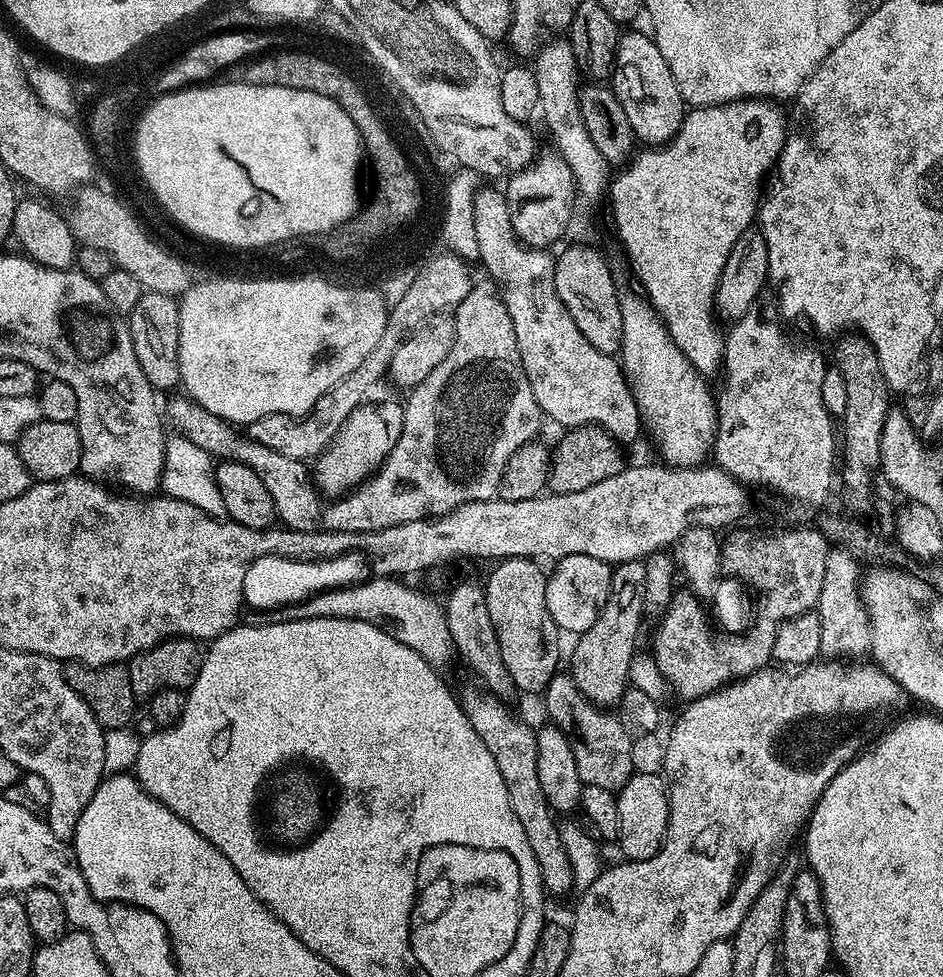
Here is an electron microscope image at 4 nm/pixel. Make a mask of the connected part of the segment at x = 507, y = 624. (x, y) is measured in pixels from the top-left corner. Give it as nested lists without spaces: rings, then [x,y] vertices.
[[[509,558],[501,560],[488,576],[488,584],[483,585],[486,594],[486,606],[490,606],[490,622],[494,622],[498,634],[498,646],[502,646],[502,662],[506,662],[506,670],[510,670],[510,678],[514,678],[517,693],[536,692],[543,694],[548,684],[558,675],[556,668],[560,664],[561,629],[556,627],[554,618],[546,606],[546,586],[548,576],[539,568],[532,558]]]

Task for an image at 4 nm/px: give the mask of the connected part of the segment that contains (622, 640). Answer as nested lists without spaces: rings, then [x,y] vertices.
[[[631,560],[625,564],[618,564],[612,568],[612,581],[606,602],[600,608],[598,618],[590,630],[579,633],[575,637],[576,645],[572,648],[572,669],[570,675],[578,690],[591,704],[597,706],[619,705],[625,688],[629,687],[627,670],[633,653],[638,650],[636,639],[640,636],[640,619],[646,616],[643,604],[645,593],[646,566],[643,560]]]

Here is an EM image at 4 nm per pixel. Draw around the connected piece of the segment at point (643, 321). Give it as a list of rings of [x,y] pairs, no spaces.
[[[621,283],[616,290],[618,310],[622,310],[622,342],[618,359],[624,370],[624,379],[632,391],[632,397],[640,411],[642,428],[652,435],[656,448],[660,451],[659,459],[665,465],[674,468],[695,468],[709,459],[716,442],[716,400],[714,392],[708,389],[709,381],[701,376],[693,364],[678,350],[678,346],[670,338],[664,319],[657,314],[654,306],[648,301],[643,291]]]

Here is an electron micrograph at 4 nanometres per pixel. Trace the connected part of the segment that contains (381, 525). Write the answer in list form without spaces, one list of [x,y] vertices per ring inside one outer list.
[[[484,278],[484,281],[473,283],[470,294],[462,298],[462,302],[454,309],[454,319],[456,321],[456,333],[454,334],[454,346],[450,346],[450,354],[422,378],[422,382],[411,389],[408,401],[403,401],[404,421],[398,442],[394,450],[384,459],[380,466],[380,471],[369,476],[363,484],[355,490],[333,499],[323,505],[318,521],[319,527],[326,532],[377,532],[386,530],[390,526],[402,526],[406,522],[418,522],[427,520],[429,516],[441,516],[466,502],[478,502],[479,500],[493,499],[499,493],[500,479],[504,473],[506,462],[521,448],[522,445],[537,439],[536,431],[540,428],[542,413],[534,394],[530,390],[530,382],[526,378],[526,370],[522,370],[522,362],[518,354],[518,346],[514,338],[514,322],[510,322],[510,314],[506,310],[504,300],[500,296],[499,287],[491,279]]]

